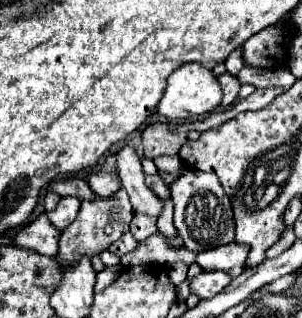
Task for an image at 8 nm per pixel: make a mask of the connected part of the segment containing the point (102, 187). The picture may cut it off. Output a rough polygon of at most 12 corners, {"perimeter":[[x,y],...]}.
{"perimeter":[[109,156],[101,170],[89,176],[97,196],[111,198],[121,188],[117,158]]}

